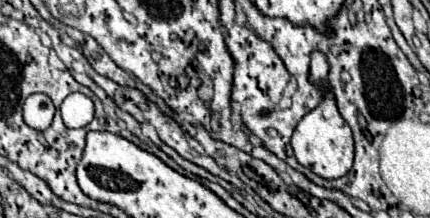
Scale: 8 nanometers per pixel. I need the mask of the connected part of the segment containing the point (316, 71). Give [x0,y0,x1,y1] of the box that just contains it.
[311,52,329,82]

